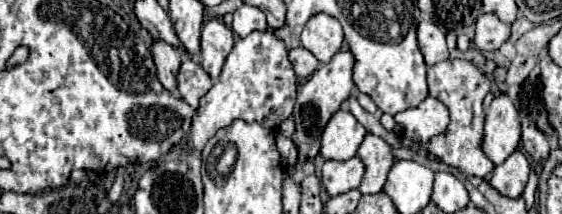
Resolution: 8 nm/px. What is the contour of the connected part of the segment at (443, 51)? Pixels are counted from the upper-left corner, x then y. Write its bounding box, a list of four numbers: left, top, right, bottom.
[417,22,449,66]

